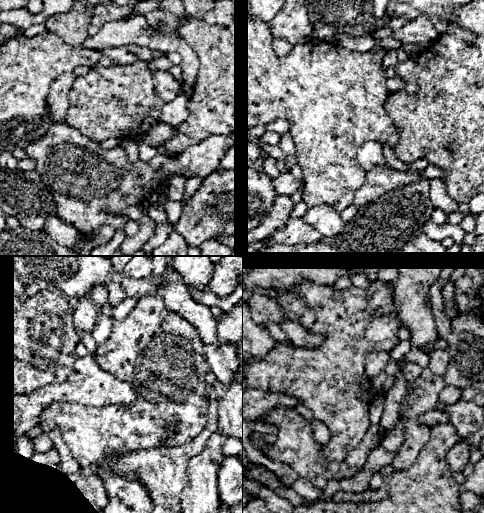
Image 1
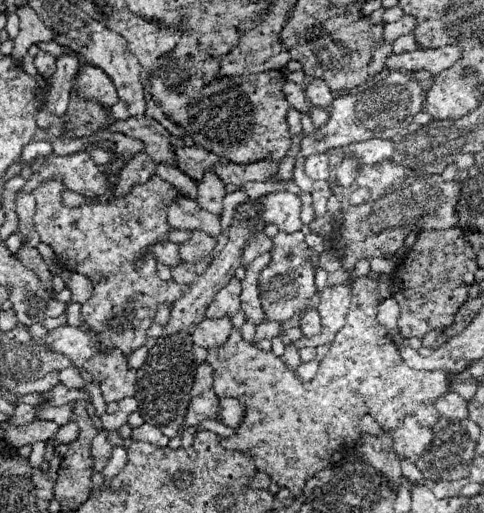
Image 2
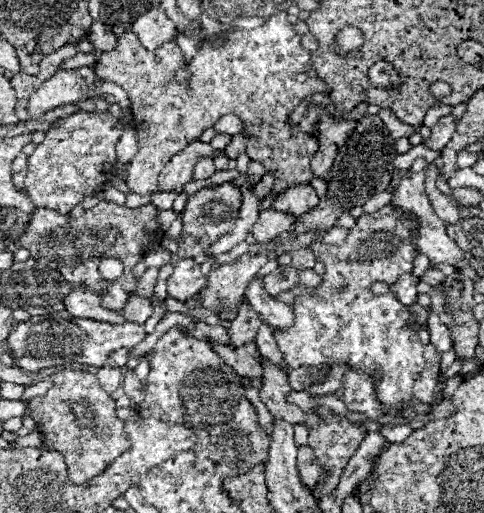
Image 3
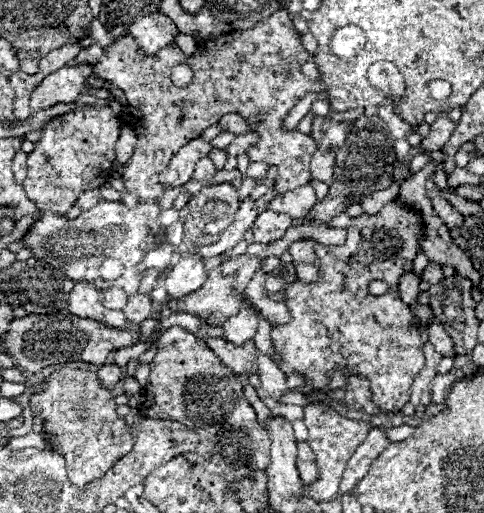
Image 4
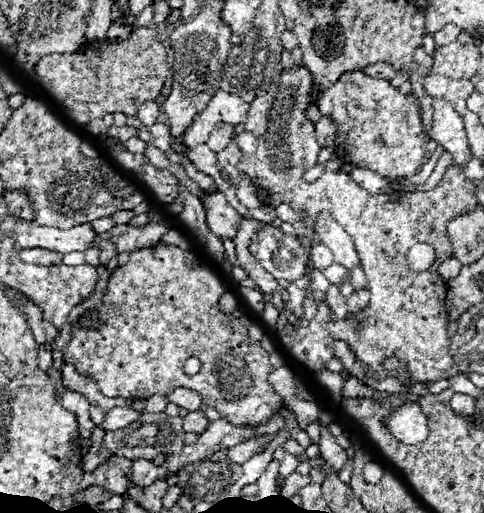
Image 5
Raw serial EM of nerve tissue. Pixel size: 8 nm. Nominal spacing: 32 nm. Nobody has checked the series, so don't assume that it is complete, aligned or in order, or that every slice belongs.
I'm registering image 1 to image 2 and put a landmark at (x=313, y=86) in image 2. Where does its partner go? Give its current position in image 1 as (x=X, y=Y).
(x=83, y=323)

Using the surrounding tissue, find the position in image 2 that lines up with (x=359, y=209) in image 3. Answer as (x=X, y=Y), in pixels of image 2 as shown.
(x=151, y=345)

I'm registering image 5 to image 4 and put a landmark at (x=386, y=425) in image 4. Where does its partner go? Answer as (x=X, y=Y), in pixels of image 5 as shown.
(x=56, y=342)

